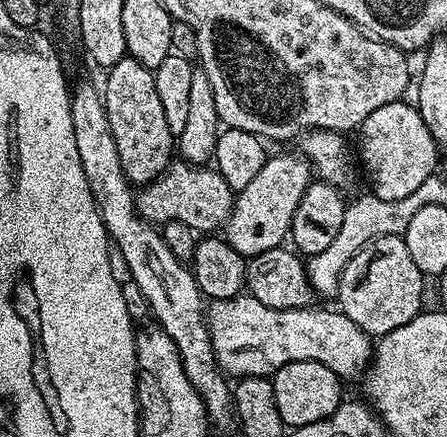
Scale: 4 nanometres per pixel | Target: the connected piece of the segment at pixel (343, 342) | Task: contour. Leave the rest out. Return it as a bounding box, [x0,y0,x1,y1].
[206,292,373,380]

